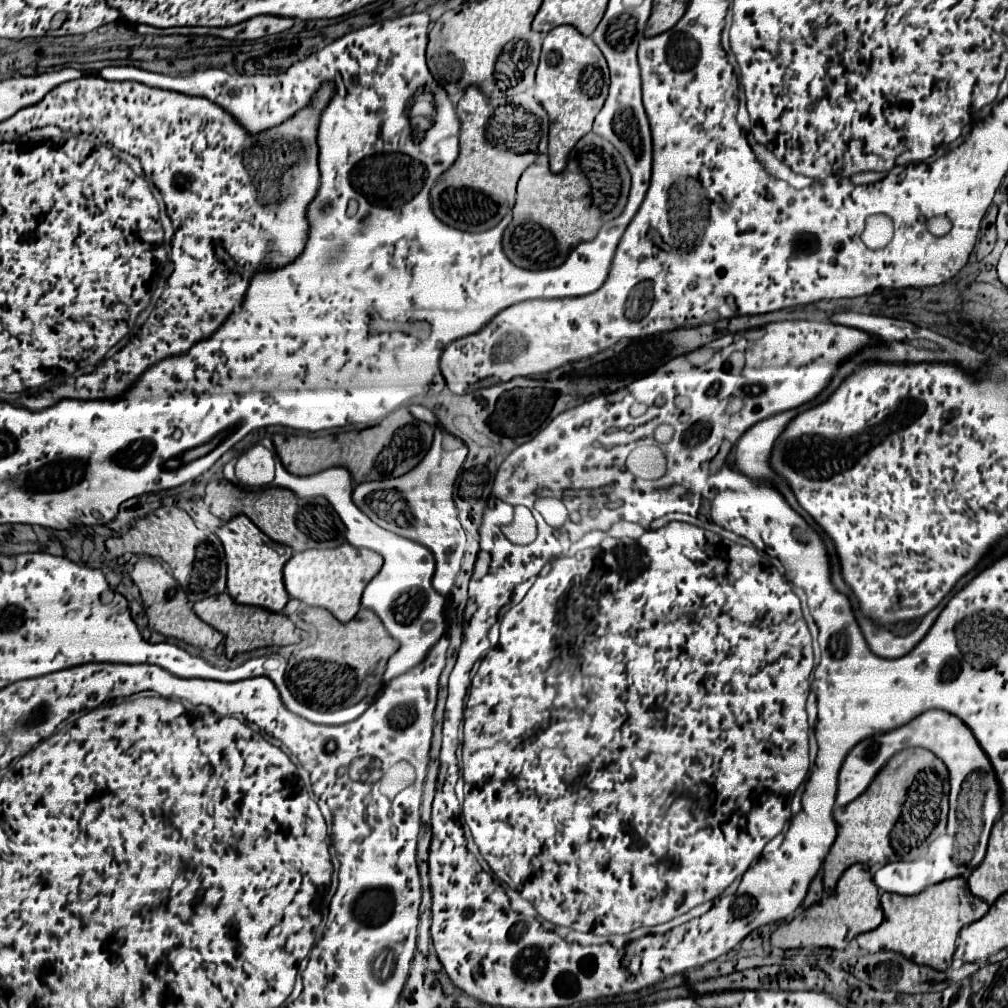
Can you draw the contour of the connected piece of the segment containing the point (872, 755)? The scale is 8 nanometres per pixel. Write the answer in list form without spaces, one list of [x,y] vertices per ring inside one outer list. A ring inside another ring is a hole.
[[[929,710],[909,724],[891,730],[887,734],[879,734],[873,738],[867,738],[859,742],[845,758],[843,768],[839,772],[839,792],[837,792],[837,806],[847,806],[851,800],[855,800],[859,794],[867,790],[871,780],[877,776],[877,772],[889,762],[891,756],[897,752],[911,748],[911,746],[923,746],[931,750],[937,758],[941,758],[949,770],[951,776],[951,794],[949,794],[949,824],[947,824],[947,844],[939,846],[937,850],[931,850],[921,860],[915,862],[893,862],[879,868],[873,876],[877,888],[891,894],[901,896],[915,896],[923,892],[927,886],[939,884],[949,878],[969,878],[971,872],[983,862],[985,850],[987,850],[987,838],[991,832],[993,822],[1001,814],[1001,792],[999,784],[993,772],[993,766],[981,746],[977,744],[971,730],[953,714],[947,714],[943,710]]]

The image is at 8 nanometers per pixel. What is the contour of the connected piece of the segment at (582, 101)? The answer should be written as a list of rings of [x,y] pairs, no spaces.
[[[571,26],[553,28],[543,40],[541,60],[535,78],[535,98],[543,104],[549,114],[549,164],[551,172],[561,172],[567,164],[567,154],[583,138],[591,132],[593,120],[597,112],[603,108],[609,88],[607,78],[607,62],[595,42],[583,34],[579,34]]]

